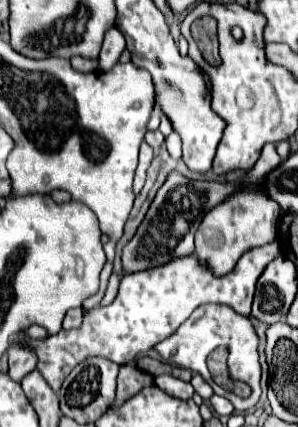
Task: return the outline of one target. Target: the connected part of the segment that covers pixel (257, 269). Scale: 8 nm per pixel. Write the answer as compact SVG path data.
M276 243L254 247L238 259L236 267L228 275L222 277L216 277L212 269L198 259L196 253L170 259L168 263L138 273L124 273L116 299L108 307L88 311L84 315L82 327L72 331L58 331L46 339L32 339L26 335L26 331L20 331L16 343L26 345L36 353L36 369L42 373L46 383L58 391L70 371L88 357L104 357L116 365L136 361L138 355L144 355L158 341L170 337L202 303L224 303L230 305L236 313L250 317L256 281L264 273L266 265L280 253L282 251Z

